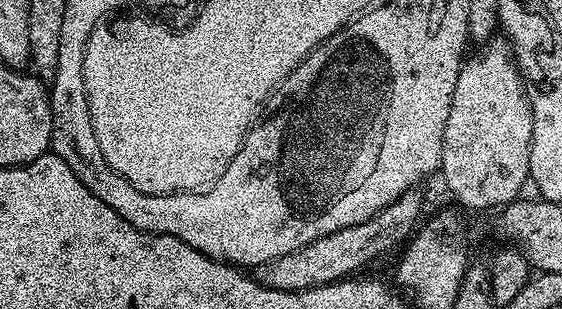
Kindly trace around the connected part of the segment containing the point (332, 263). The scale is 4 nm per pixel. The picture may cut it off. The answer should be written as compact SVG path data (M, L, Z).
M418 191L405 193L400 195L400 199L393 201L387 209L380 211L364 223L356 223L352 227L332 231L332 235L317 237L312 239L312 243L304 243L304 247L296 247L296 251L288 251L288 255L280 255L253 266L252 276L255 281L270 289L293 293L349 278L365 270L362 268L369 261L382 256L390 247L398 244L401 246L415 232L419 224L418 216L421 213L422 197Z

